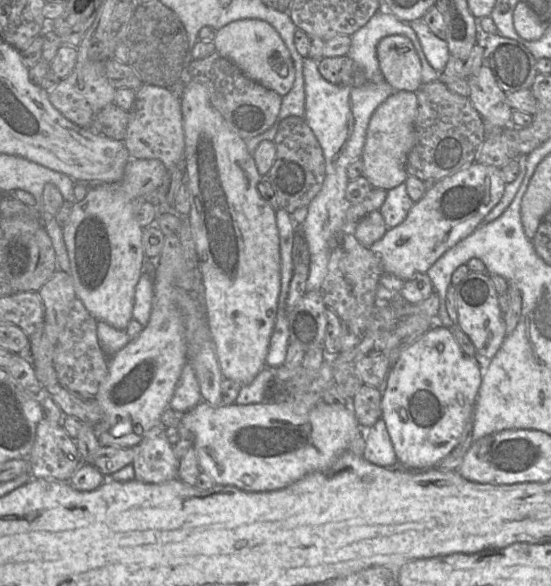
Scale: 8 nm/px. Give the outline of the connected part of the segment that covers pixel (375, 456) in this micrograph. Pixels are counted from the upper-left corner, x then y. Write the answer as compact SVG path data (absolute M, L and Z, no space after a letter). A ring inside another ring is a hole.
M380 418L374 425L365 430L365 460L386 468L398 465L398 459L394 451L385 421Z

